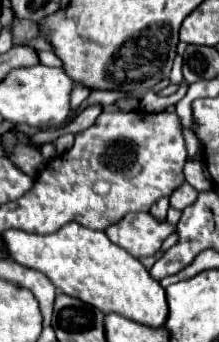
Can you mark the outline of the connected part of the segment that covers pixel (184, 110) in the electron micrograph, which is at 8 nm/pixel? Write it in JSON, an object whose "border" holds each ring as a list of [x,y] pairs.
{"border":[[[181,100],[175,108],[177,108],[177,114],[179,114],[179,118],[181,118],[181,124],[183,124],[185,128],[193,128],[193,120],[191,120],[191,104],[187,104],[185,100]]]}

